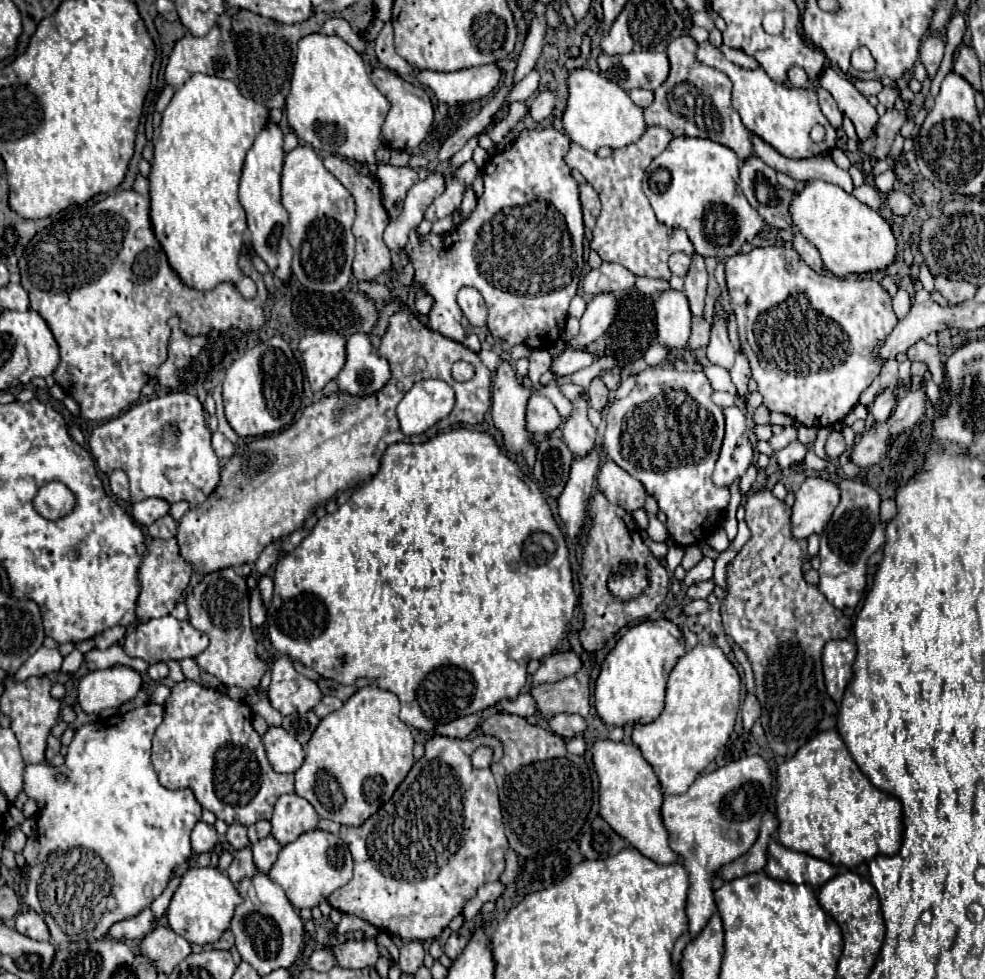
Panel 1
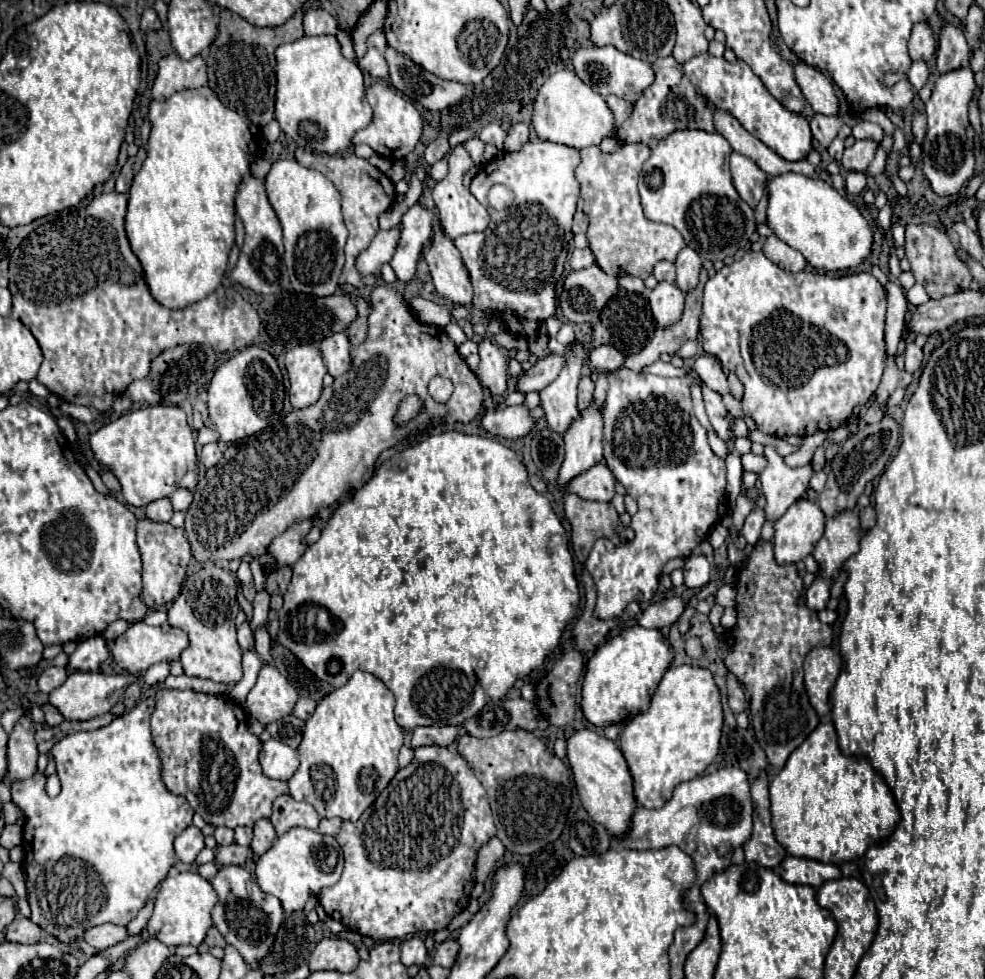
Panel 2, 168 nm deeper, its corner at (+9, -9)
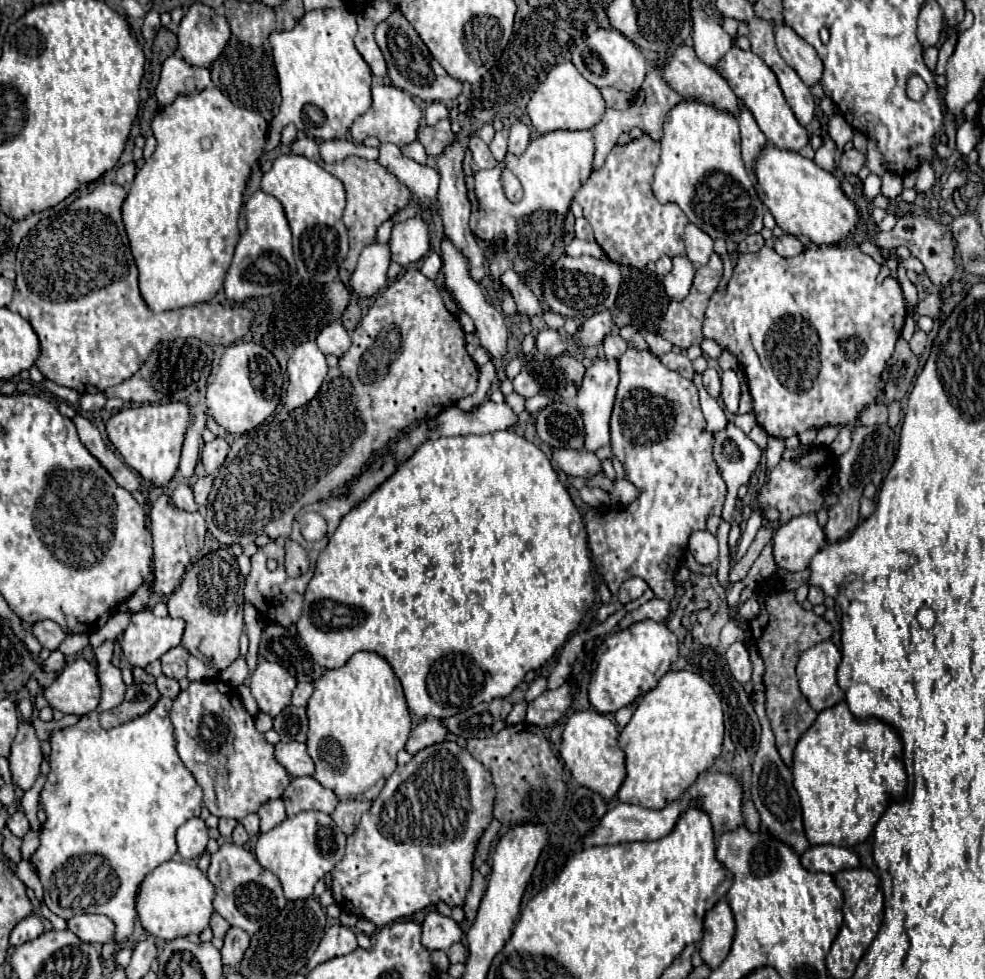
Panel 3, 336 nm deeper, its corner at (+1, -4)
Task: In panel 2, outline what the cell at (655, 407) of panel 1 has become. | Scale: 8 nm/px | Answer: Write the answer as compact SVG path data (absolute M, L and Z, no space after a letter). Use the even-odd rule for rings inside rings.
M627 368L609 372L607 406L603 414L603 458L607 468L625 486L639 506L639 512L631 520L635 540L625 546L613 546L601 538L595 542L585 568L591 572L597 586L595 616L601 620L619 618L631 602L647 606L657 592L659 574L669 558L687 558L703 540L707 540L711 526L717 524L729 510L725 494L725 462L717 458L707 442L707 430L699 424L693 402L691 386L695 384L691 374L681 378L663 378L655 374L637 374Z

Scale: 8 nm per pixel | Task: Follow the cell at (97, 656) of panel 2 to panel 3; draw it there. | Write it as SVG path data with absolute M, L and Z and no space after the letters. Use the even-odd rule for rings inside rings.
M104 642L93 649L93 655L97 659L101 703L73 727L51 735L51 771L41 789L47 821L41 827L41 845L29 857L29 863L41 879L49 911L61 919L99 913L115 923L115 937L103 947L103 959L107 961L133 935L135 897L141 881L177 853L177 827L199 817L203 805L201 787L175 751L169 719L171 699L159 701L155 709L129 723L109 731L101 729L99 713L111 709L111 699L105 699L105 683L111 693L111 669L117 669L111 663L113 643ZM83 863L111 867L83 867Z

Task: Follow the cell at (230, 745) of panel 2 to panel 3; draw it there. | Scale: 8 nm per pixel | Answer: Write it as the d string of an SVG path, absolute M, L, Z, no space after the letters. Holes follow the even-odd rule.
M223 681L191 683L187 691L181 691L171 707L171 723L175 729L175 749L203 789L203 805L211 811L211 815L241 821L245 815L257 813L265 801L281 797L287 789L289 773L275 761L275 747L257 731L253 717L241 707L237 693L233 693Z

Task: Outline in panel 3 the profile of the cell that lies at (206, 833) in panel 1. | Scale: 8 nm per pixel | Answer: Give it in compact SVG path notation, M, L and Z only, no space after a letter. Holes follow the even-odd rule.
M189 819L177 829L177 847L179 855L185 861L193 861L205 853L209 835L207 835L207 825L203 819Z

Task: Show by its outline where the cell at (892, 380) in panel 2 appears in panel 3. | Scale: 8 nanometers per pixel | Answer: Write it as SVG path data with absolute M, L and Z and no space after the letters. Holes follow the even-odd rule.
M901 337L885 369L885 395L889 401L901 401L907 395L909 387L913 385L915 371L917 371L917 355L913 355L909 343Z

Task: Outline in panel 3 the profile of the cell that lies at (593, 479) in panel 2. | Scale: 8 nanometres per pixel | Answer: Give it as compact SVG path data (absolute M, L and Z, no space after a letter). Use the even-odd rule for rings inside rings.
M553 449L553 461L571 477L593 477L601 471L601 461L587 449Z

